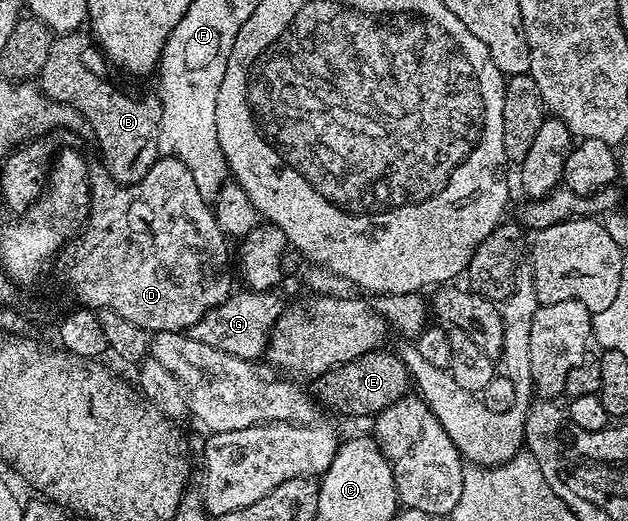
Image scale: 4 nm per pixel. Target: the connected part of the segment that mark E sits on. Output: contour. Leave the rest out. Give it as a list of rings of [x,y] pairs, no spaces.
[[[375,350],[365,352],[348,362],[329,368],[321,376],[313,377],[308,391],[319,405],[331,408],[334,412],[351,412],[354,416],[373,417],[387,408],[392,402],[407,393],[412,377],[404,362],[393,351]]]

